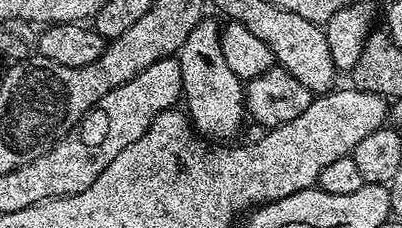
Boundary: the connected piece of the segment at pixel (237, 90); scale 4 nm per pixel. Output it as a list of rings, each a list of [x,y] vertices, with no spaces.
[[[211,18],[201,20],[198,26],[194,26],[194,30],[190,30],[190,38],[186,38],[186,42],[180,47],[178,59],[184,79],[182,96],[185,101],[188,99],[186,111],[196,131],[201,137],[228,142],[231,141],[228,140],[231,136],[239,134],[240,127],[246,121],[245,85],[238,74],[232,73],[230,66],[226,66],[226,58],[222,58],[221,31],[221,25],[216,25]]]

